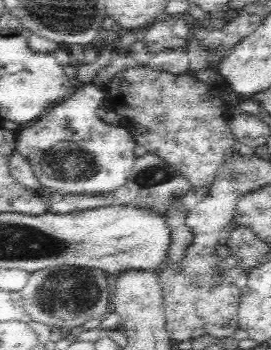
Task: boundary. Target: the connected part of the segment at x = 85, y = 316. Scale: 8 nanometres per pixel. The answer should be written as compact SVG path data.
M65 264L32 272L19 293L22 307L32 321L62 333L71 333L93 318L104 319L111 312L111 292L107 288L106 274L89 268Z

